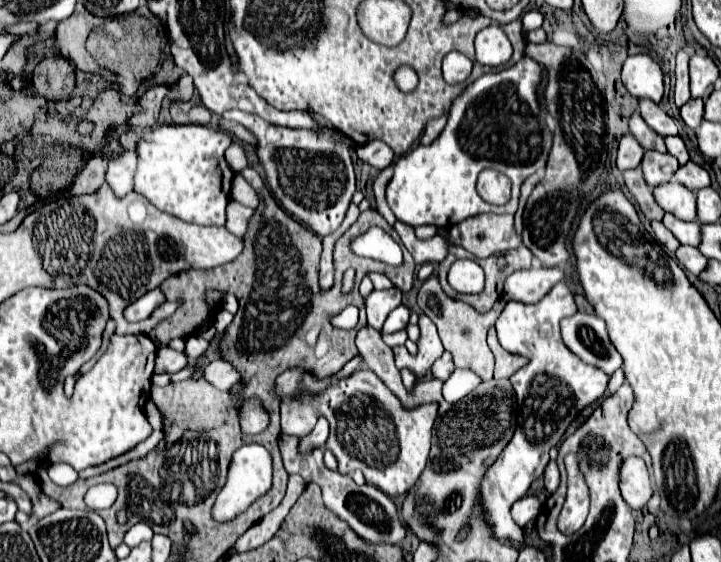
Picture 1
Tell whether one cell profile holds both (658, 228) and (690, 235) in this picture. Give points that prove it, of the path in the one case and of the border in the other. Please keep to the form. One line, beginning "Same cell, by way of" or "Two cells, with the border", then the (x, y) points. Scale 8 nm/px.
Two cells, with the border (663, 221), (663, 224), (668, 228), (668, 231), (671, 231), (672, 235), (675, 236), (677, 240), (679, 240), (680, 245)

